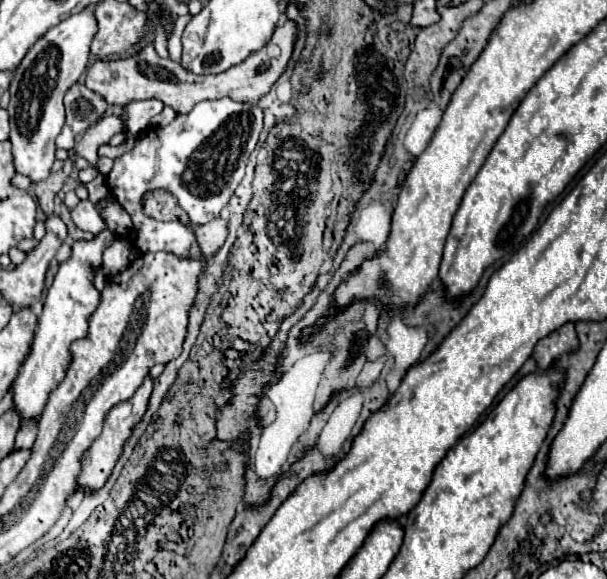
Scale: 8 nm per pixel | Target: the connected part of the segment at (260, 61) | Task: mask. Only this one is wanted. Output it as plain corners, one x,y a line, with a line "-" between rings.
285,21
275,29
271,41
261,51
253,53
249,59
245,59
237,67
231,67
229,71
223,71
219,75
195,75
171,59
161,59
155,53
153,45
147,45
141,53
129,59
93,63
87,69
85,87
101,95
109,105
127,105
131,101
155,97
155,99
161,99
165,105
173,107
175,113
189,113
199,101
205,101
205,99
213,101
213,99
229,97
239,103
253,103
253,101
259,101
263,95
267,95
271,85
285,71
293,51
295,35
297,35
295,23

